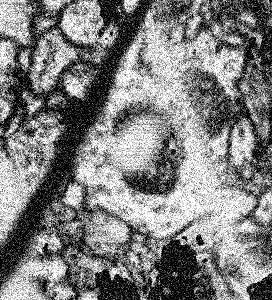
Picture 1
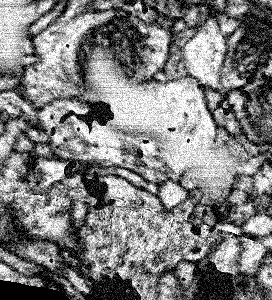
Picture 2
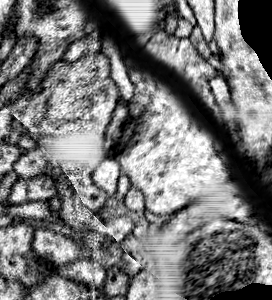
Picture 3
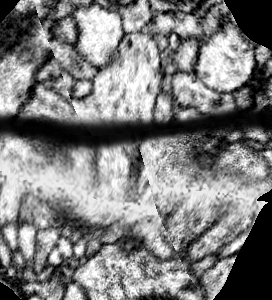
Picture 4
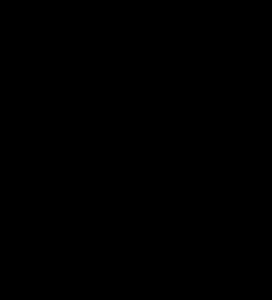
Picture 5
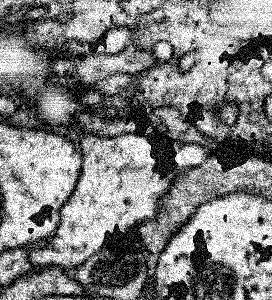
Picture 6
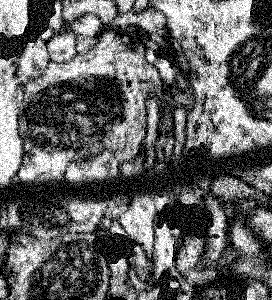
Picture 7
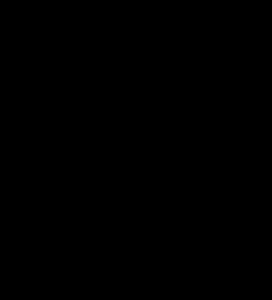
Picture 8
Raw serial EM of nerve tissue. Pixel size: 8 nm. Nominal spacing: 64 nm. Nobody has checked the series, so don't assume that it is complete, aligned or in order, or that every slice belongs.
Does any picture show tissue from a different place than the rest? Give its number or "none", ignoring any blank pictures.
6

